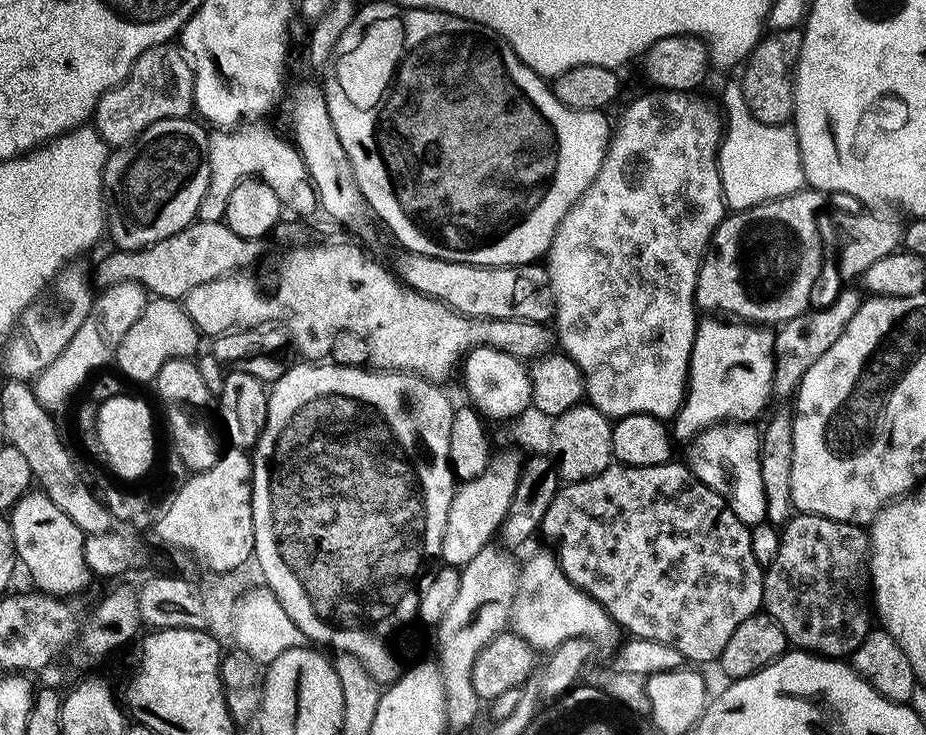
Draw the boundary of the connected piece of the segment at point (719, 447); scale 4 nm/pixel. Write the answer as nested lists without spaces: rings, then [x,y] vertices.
[[[725,422],[707,428],[698,436],[701,462],[706,467],[713,468],[714,471],[721,472],[722,475],[732,479],[728,484],[729,493],[727,492],[732,509],[736,511],[738,519],[749,526],[765,523],[768,515],[768,503],[764,497],[764,483],[760,469],[762,436],[752,427],[753,425],[748,422]]]

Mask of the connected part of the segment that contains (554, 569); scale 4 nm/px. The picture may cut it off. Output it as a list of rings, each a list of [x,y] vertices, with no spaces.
[[[536,556],[523,561],[519,569],[517,590],[514,594],[510,617],[511,631],[516,632],[534,650],[544,654],[562,646],[567,640],[587,638],[597,649],[615,649],[621,643],[622,632],[615,620],[593,596],[576,588],[560,571],[555,559]]]

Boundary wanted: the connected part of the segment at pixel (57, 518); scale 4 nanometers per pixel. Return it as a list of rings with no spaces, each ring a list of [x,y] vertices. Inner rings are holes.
[[[39,490],[25,493],[10,509],[10,523],[17,559],[23,568],[25,566],[39,591],[66,598],[91,579],[85,561],[85,532],[74,526],[74,522],[70,522],[70,518],[66,518],[66,514],[54,506],[46,493]]]

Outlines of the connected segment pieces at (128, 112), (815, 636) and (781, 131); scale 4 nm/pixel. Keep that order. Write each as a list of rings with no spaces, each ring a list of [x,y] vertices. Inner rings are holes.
[[[175,43],[159,44],[142,53],[128,71],[128,77],[100,99],[94,127],[110,146],[128,144],[154,126],[154,122],[187,117],[194,108],[193,98],[194,78],[188,57]]]
[[[796,514],[783,525],[779,538],[778,554],[774,557],[771,564],[767,565],[764,578],[763,607],[766,609],[767,615],[774,617],[778,622],[778,626],[782,626],[789,645],[795,646],[797,649],[805,652],[815,652],[817,656],[830,656],[833,658],[851,657],[852,652],[858,650],[858,646],[862,646],[862,638],[866,638],[866,634],[872,631],[874,627],[874,600],[870,595],[869,533],[859,524],[847,524],[841,520],[831,520],[825,516]]]
[[[739,83],[725,86],[720,104],[725,133],[718,162],[727,207],[736,212],[749,210],[803,189],[807,180],[795,127],[790,124],[764,123],[754,118]]]

